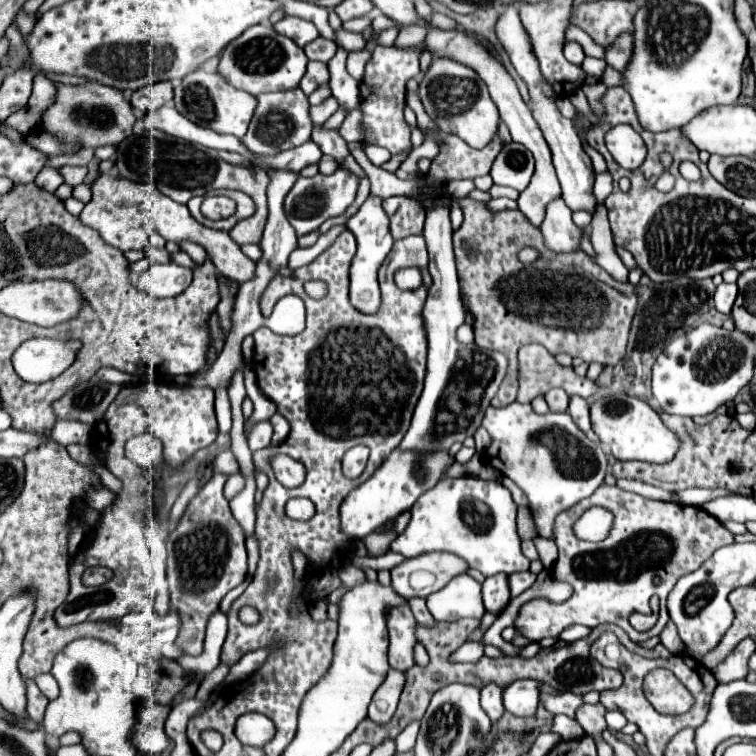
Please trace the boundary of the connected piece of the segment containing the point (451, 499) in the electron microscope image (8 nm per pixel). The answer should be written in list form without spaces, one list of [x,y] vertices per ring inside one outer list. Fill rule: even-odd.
[[[478,477],[442,479],[432,491],[426,491],[412,505],[412,519],[402,535],[398,535],[390,549],[404,557],[418,557],[432,551],[452,553],[478,569],[484,577],[498,573],[528,571],[530,561],[520,551],[520,537],[516,533],[516,503],[510,491],[496,481]]]

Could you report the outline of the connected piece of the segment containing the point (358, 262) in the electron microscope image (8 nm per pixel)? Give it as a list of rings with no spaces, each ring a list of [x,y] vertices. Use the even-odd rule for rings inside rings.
[[[370,195],[364,201],[364,205],[358,209],[358,213],[346,221],[346,227],[354,233],[358,241],[358,255],[352,259],[352,267],[350,267],[350,303],[358,311],[374,315],[380,309],[380,287],[378,287],[376,271],[394,245],[394,239],[390,233],[390,219],[382,209],[382,199]]]

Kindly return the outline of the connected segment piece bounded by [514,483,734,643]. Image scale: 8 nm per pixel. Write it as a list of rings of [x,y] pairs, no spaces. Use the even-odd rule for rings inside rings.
[[[602,483],[602,487],[596,489],[596,493],[592,493],[588,499],[580,501],[576,507],[572,509],[566,509],[562,511],[558,517],[556,517],[556,523],[554,523],[556,531],[554,531],[554,543],[558,545],[558,561],[554,563],[554,569],[552,569],[552,577],[556,581],[566,581],[568,585],[572,585],[574,593],[568,601],[564,603],[552,603],[548,599],[532,599],[528,603],[524,603],[520,607],[520,613],[518,613],[518,619],[514,623],[516,631],[528,639],[534,639],[534,641],[540,641],[544,637],[556,637],[564,627],[568,625],[574,625],[574,623],[580,623],[580,625],[586,625],[586,627],[596,627],[600,623],[614,623],[614,625],[620,625],[632,641],[636,643],[642,643],[642,641],[648,641],[650,637],[654,635],[660,635],[662,629],[666,627],[668,623],[668,611],[666,611],[666,597],[668,593],[672,591],[672,587],[676,585],[676,581],[682,577],[682,575],[688,575],[696,569],[702,567],[702,563],[706,559],[710,559],[710,555],[718,549],[718,547],[724,547],[724,545],[732,545],[734,543],[734,535],[716,519],[712,517],[710,513],[706,513],[704,509],[698,509],[698,507],[692,507],[692,505],[676,505],[676,503],[668,503],[668,501],[652,501],[652,499],[646,499],[642,495],[636,495],[636,493],[626,493],[618,487],[610,487],[606,483]],[[592,505],[600,505],[600,507],[606,507],[612,515],[614,515],[614,523],[612,523],[612,529],[610,529],[610,535],[600,541],[600,543],[590,543],[590,541],[582,541],[574,535],[574,523],[584,515],[584,511],[588,511]],[[654,577],[660,577],[660,585],[654,583]],[[652,595],[658,595],[660,597],[660,619],[658,623],[646,631],[646,633],[638,633],[636,629],[632,629],[632,625],[628,623],[628,617],[630,613],[634,611],[640,611],[640,613],[650,613],[650,607],[648,607],[648,599]]]

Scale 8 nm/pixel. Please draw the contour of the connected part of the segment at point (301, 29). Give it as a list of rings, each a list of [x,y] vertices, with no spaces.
[[[286,15],[282,21],[278,21],[274,25],[274,29],[280,33],[280,35],[286,35],[290,37],[292,41],[296,41],[300,47],[304,47],[306,43],[314,41],[320,33],[318,29],[314,27],[314,23],[310,21],[304,21],[300,17],[292,17],[292,15]]]

